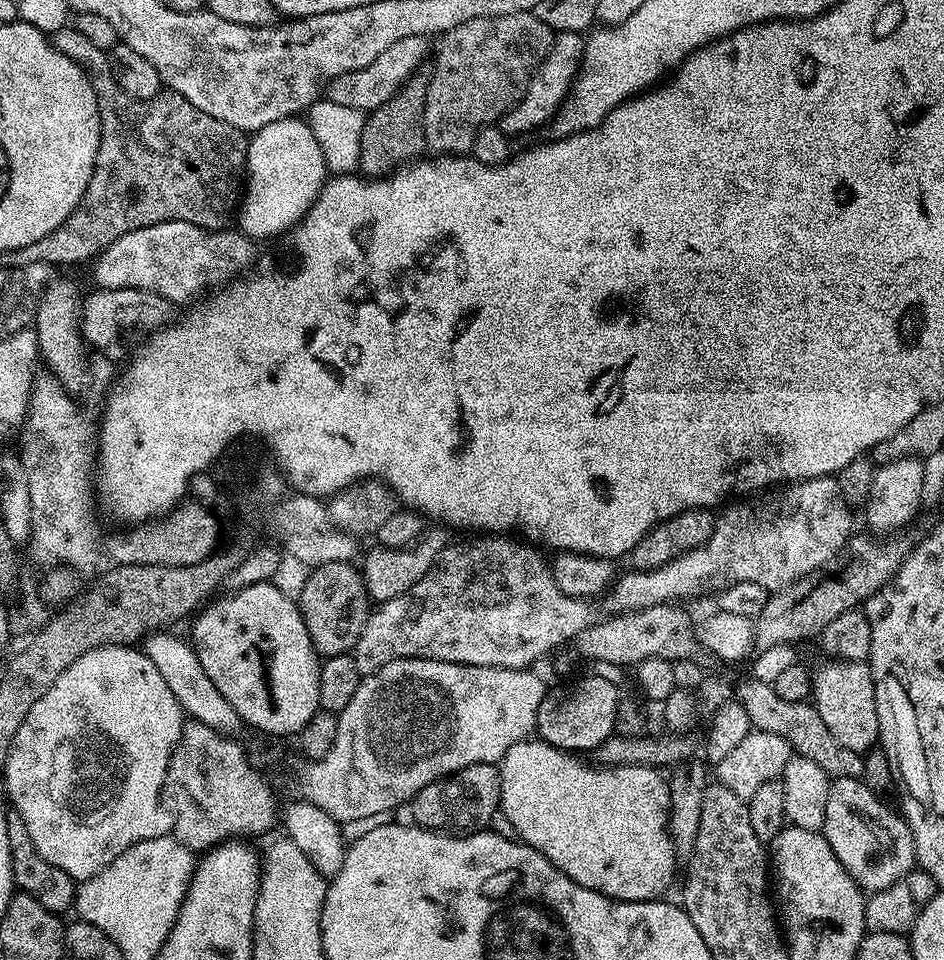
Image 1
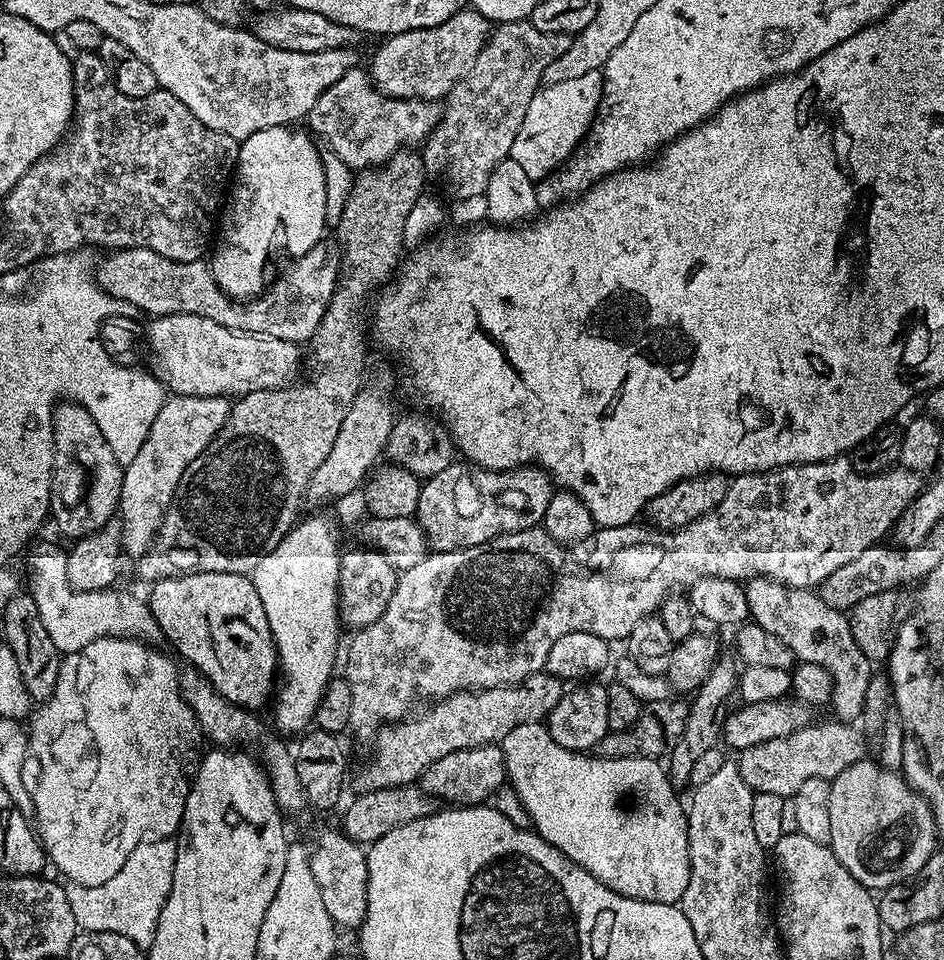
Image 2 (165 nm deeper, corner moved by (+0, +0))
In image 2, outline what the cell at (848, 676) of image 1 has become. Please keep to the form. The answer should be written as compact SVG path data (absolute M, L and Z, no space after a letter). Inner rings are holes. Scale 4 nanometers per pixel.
M756 576L743 585L749 603L751 623L770 630L774 638L790 646L793 657L799 662L815 662L823 666L832 679L830 711L840 722L859 721L862 702L866 698L866 685L874 675L874 664L858 650L850 630L848 616L835 603L827 604L815 591L791 588L777 580Z

